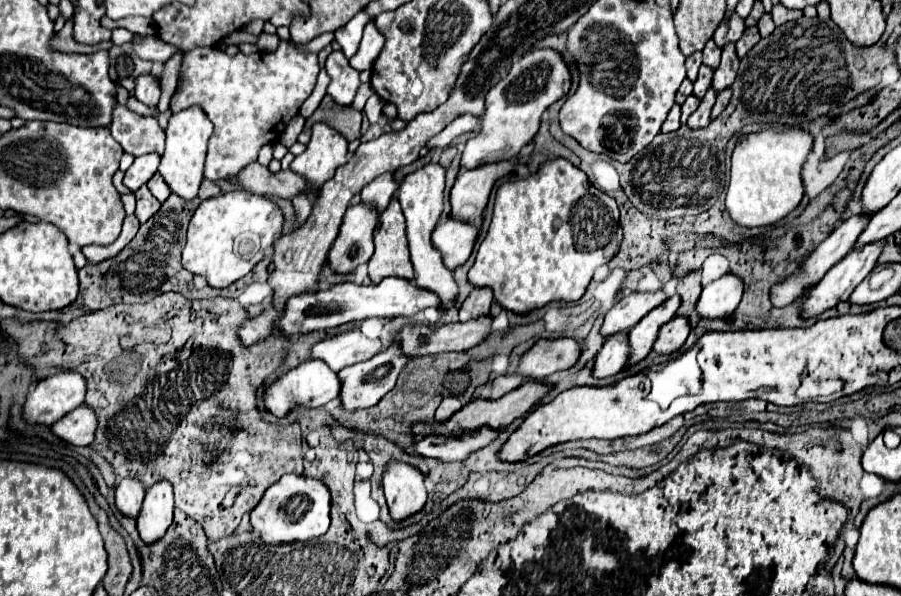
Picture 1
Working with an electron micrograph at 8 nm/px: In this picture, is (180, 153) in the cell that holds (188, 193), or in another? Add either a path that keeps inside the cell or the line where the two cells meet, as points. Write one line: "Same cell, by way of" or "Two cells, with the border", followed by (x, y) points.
Same cell, by way of (186, 191)

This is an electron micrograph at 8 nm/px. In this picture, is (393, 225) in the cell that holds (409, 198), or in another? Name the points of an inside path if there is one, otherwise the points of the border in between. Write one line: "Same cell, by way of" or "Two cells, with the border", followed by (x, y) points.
Two cells, with the border (397, 196), (399, 203), (402, 207), (404, 220), (406, 220), (406, 236), (409, 246), (412, 268), (414, 269), (414, 280)

